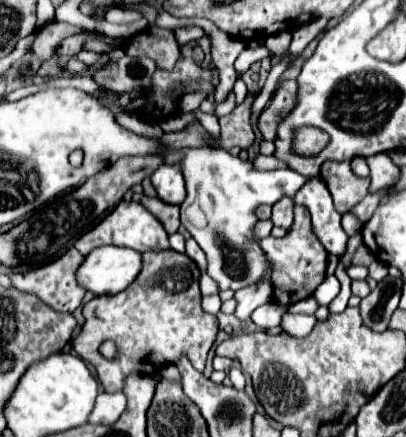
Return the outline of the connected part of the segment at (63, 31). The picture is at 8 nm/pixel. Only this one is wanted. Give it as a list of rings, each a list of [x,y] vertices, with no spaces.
[[[49,23],[45,25],[37,37],[35,37],[35,43],[31,47],[31,53],[35,53],[41,61],[49,59],[55,55],[55,47],[65,39],[65,37],[71,37],[75,33],[79,33],[83,29],[79,27],[73,27],[73,25],[67,25],[67,23]]]

